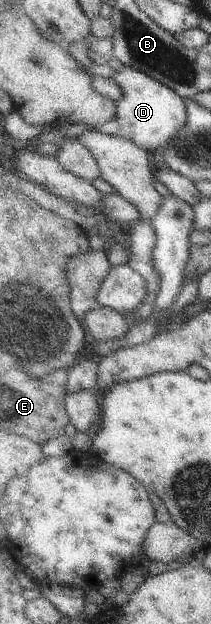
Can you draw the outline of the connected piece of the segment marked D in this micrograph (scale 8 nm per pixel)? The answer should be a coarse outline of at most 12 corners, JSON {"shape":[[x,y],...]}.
{"shape":[[120,64],[117,116],[82,132],[134,141],[157,162],[188,124],[187,99]]}

